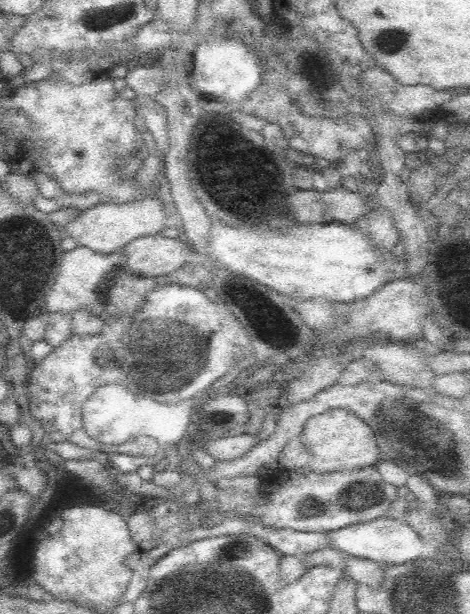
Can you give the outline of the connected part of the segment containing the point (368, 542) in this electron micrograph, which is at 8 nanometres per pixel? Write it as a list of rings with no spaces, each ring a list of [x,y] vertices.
[[[388,511],[384,517],[378,517],[368,523],[356,523],[348,525],[344,529],[332,531],[330,535],[332,547],[340,549],[342,553],[348,553],[358,559],[368,559],[374,563],[384,563],[384,565],[406,565],[406,557],[412,557],[412,553],[418,557],[420,551],[420,539],[418,535],[404,523],[404,519],[392,517],[392,511]]]

